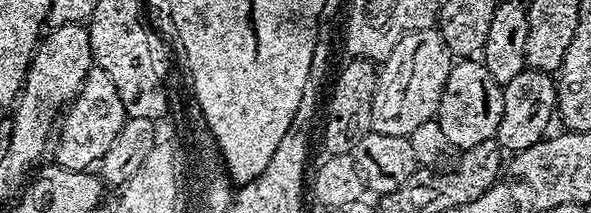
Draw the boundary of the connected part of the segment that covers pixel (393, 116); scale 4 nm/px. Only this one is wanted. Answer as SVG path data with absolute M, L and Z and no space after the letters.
M425 30L406 34L379 65L372 103L371 131L409 137L418 126L433 119L452 65L450 53L439 31Z

